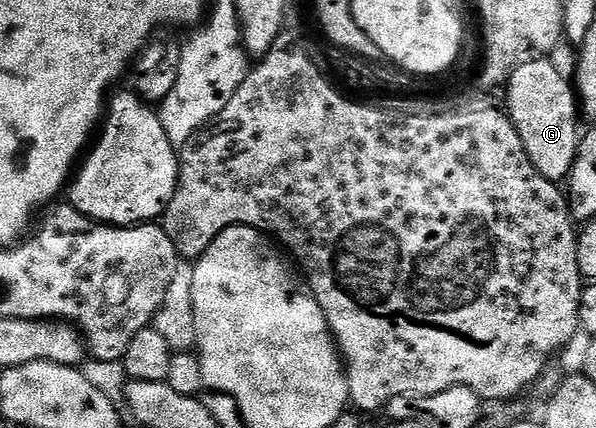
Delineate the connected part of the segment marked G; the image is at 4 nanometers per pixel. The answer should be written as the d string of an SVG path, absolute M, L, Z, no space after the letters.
M539 57L522 63L510 74L510 80L504 84L504 110L516 133L520 133L520 141L524 141L528 161L536 165L536 173L548 177L548 181L561 184L569 180L570 170L576 161L580 138L580 104L575 84L571 80L569 83L562 76L561 69L550 61L549 58Z

